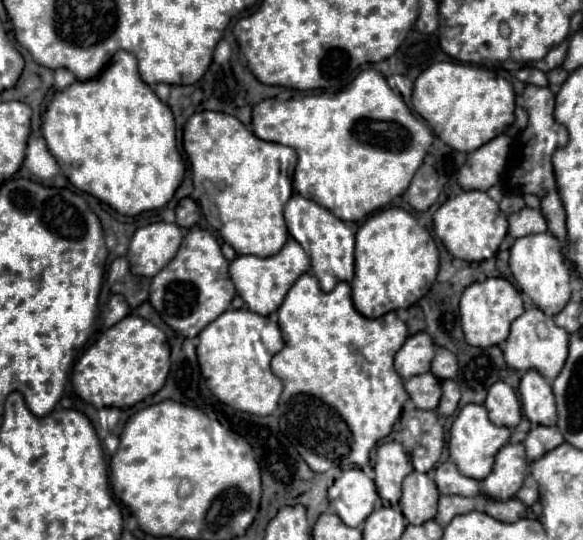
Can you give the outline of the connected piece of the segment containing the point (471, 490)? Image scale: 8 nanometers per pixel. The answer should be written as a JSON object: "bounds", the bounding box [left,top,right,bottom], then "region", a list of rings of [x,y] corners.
{"bounds":[434,461,480,497],"region":[[[446,461],[434,469],[434,481],[442,495],[462,495],[462,497],[480,495],[480,483],[476,479],[462,475],[452,461]]]}

